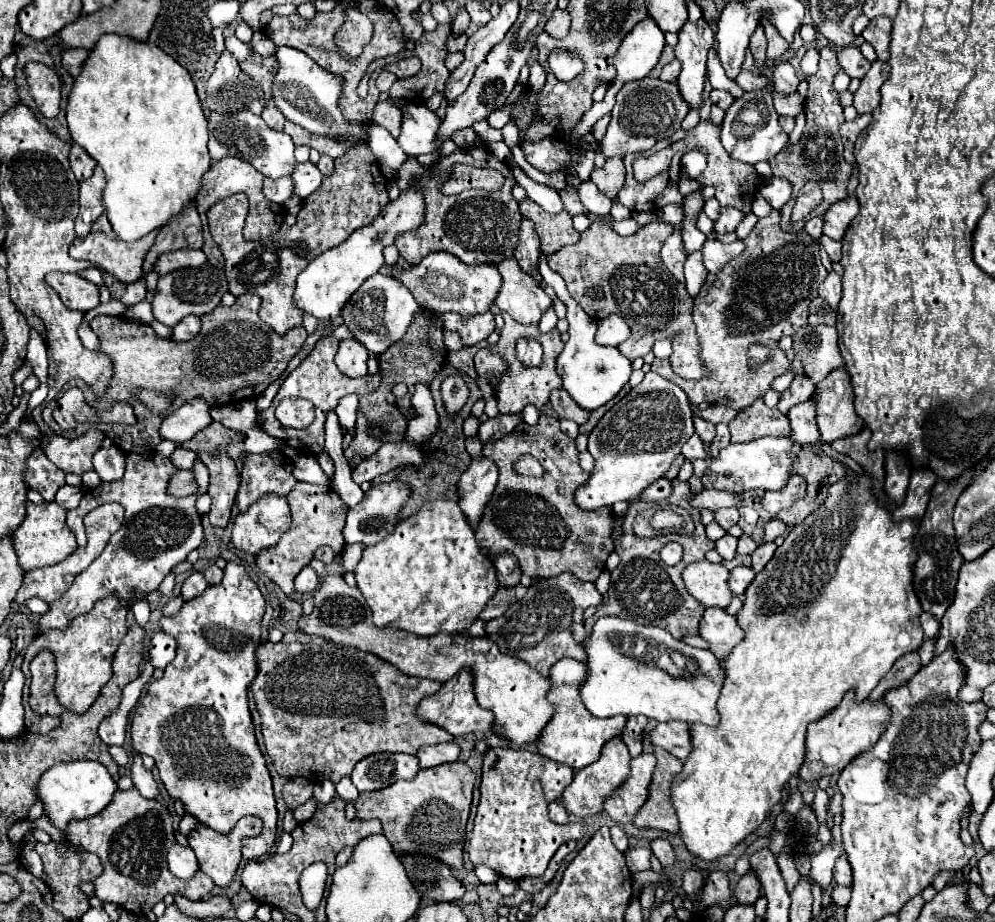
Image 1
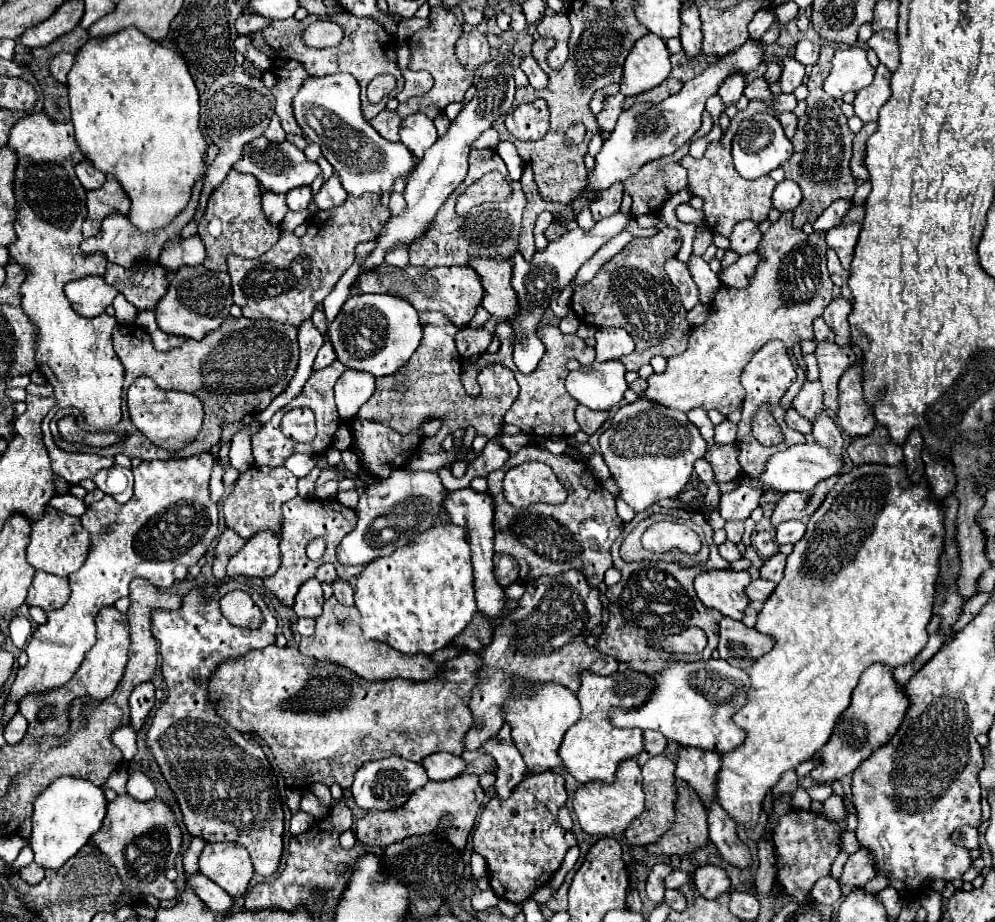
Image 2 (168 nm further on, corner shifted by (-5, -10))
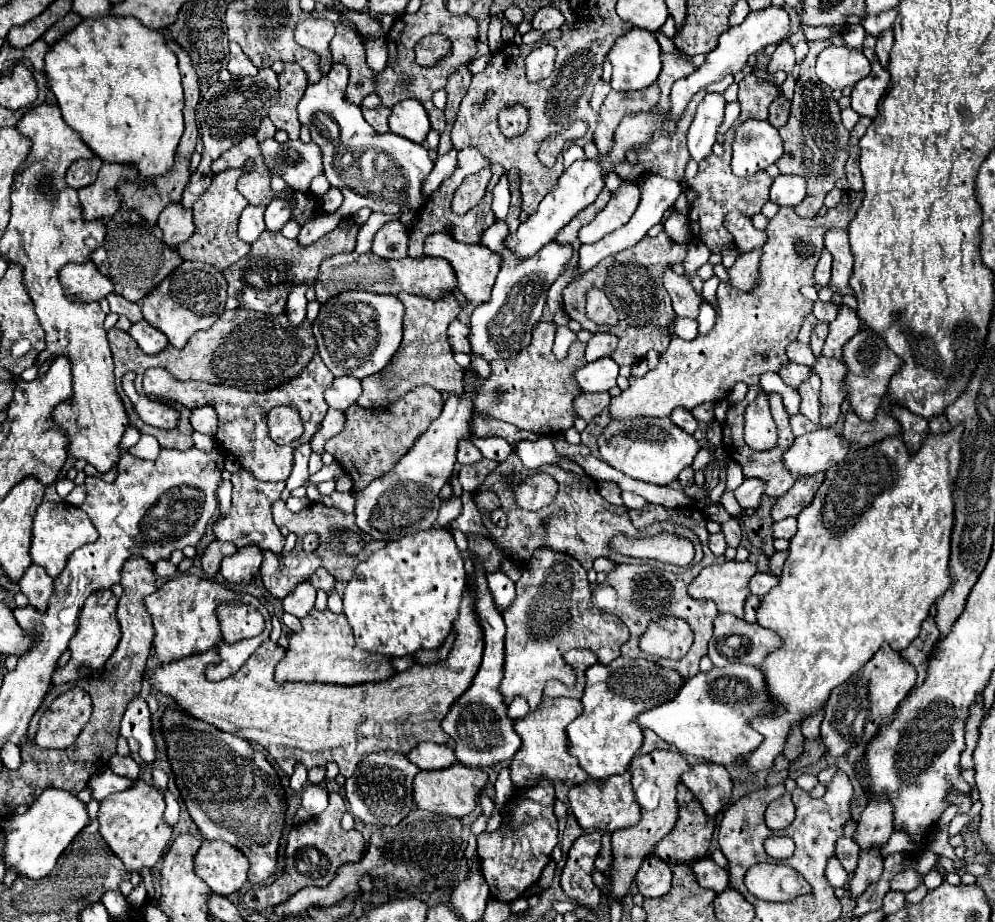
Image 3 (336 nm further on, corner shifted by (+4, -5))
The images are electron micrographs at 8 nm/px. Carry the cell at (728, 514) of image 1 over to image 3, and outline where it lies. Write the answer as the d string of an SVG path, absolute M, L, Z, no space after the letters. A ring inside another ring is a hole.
M730 518L728 522L722 524L722 532L726 536L726 544L732 546L732 548L738 548L740 544L740 538L742 538L742 528L740 528L740 522L736 518Z

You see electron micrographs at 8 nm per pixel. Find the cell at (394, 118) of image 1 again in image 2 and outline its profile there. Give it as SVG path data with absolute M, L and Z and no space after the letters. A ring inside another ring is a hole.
M381 111L377 117L373 117L369 121L373 125L373 129L385 137L387 141L399 141L399 125L401 125L401 117L395 111Z

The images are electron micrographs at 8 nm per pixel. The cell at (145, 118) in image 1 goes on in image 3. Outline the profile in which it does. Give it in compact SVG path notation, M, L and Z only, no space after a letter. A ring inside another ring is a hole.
M102 16L82 20L62 40L52 44L46 56L46 78L58 100L64 122L80 134L86 146L102 160L116 164L132 164L138 168L142 186L154 184L156 178L170 172L176 160L176 148L184 130L182 108L184 88L176 54L158 30L142 26L132 16Z

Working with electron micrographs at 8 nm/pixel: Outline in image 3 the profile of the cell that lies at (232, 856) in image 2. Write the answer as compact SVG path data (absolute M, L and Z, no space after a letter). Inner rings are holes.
M204 840L194 856L194 870L212 892L230 896L244 886L248 860L238 848L222 840Z

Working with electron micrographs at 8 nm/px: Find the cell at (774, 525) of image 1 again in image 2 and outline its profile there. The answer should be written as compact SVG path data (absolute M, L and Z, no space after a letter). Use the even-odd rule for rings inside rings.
M787 521L777 527L777 543L797 543L805 535L805 525L801 521Z

